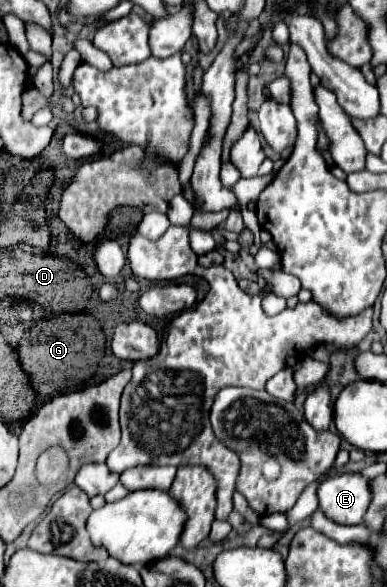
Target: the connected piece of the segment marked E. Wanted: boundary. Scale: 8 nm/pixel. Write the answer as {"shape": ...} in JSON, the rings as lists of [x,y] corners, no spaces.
{"shape":[[[343,472],[321,482],[319,508],[339,524],[361,524],[371,504],[371,484],[359,472]]]}

